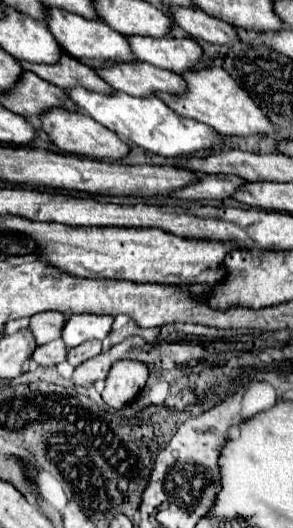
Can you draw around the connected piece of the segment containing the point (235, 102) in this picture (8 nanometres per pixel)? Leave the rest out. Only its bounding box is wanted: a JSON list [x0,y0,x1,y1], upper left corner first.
[157,67,275,135]

